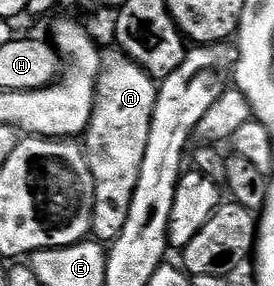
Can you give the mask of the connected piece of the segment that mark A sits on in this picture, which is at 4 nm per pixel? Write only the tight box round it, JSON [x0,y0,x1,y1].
[85,50,158,242]

